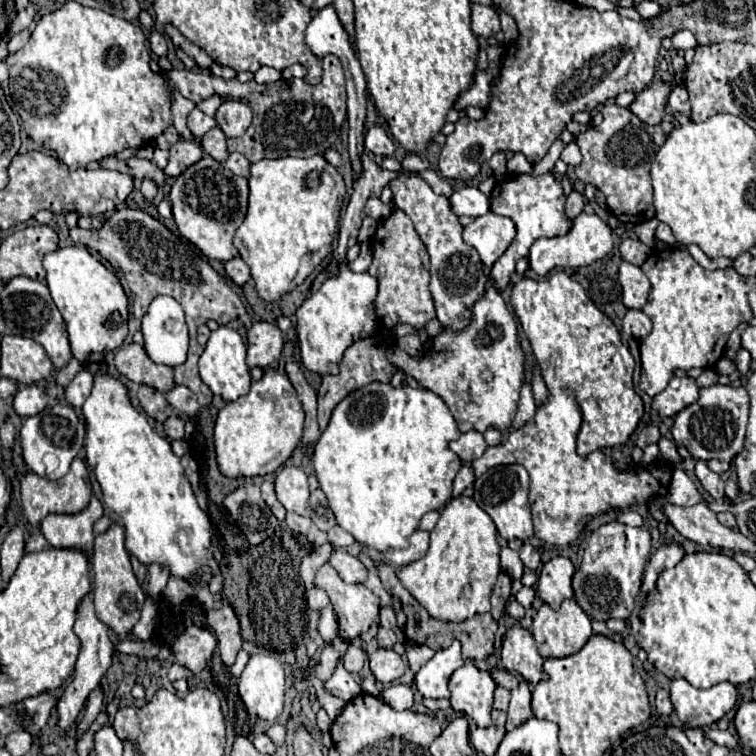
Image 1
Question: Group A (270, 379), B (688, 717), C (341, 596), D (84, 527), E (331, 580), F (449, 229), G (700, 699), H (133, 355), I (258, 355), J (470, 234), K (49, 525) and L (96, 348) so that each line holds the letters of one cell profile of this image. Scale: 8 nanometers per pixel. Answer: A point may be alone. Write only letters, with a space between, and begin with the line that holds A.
A
B G
C E
D K
F
H
I
J
L

